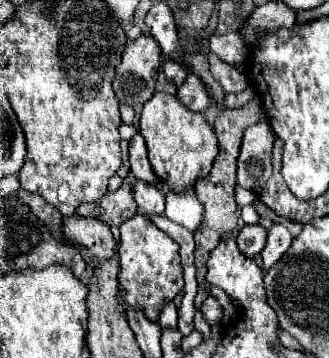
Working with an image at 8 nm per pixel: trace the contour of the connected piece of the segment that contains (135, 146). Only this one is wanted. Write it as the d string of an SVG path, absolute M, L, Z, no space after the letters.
M136 134L130 140L130 172L134 178L148 182L148 184L158 184L160 178L154 174L150 162L148 162L148 154L146 154L146 144L144 138L140 134Z

